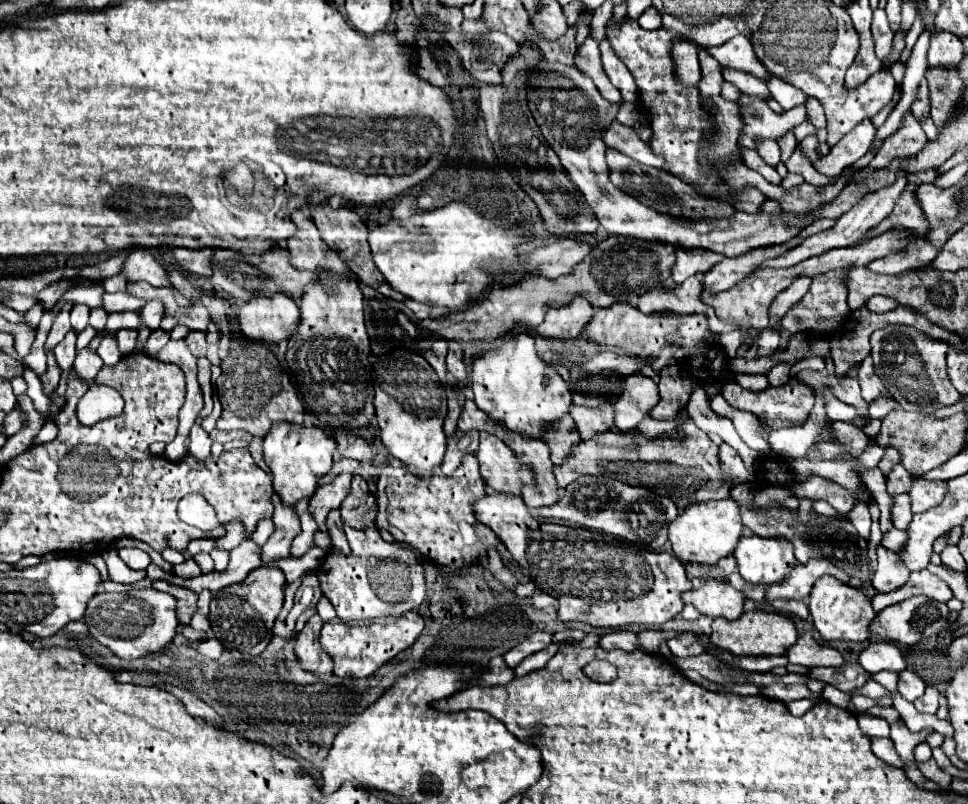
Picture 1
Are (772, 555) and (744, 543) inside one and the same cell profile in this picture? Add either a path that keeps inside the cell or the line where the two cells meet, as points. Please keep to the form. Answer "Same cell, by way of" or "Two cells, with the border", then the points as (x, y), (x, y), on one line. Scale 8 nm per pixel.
Same cell, by way of (758, 557)

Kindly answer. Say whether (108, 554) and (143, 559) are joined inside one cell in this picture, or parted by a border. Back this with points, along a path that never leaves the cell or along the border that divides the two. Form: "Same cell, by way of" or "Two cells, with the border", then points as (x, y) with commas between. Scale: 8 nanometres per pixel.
Two cells, with the border (118, 551), (119, 557), (121, 557), (121, 559), (125, 562), (125, 565), (127, 565), (127, 567), (136, 570), (146, 570)

